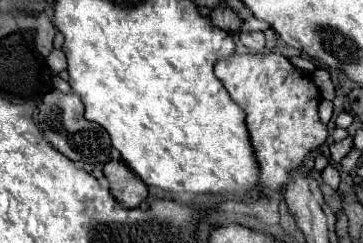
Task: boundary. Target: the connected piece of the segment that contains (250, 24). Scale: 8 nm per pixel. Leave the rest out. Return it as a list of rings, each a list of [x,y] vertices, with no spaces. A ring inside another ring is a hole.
[[[251,16],[247,20],[243,21],[240,32],[264,31],[269,27],[270,26],[268,23],[259,20],[254,16]]]

